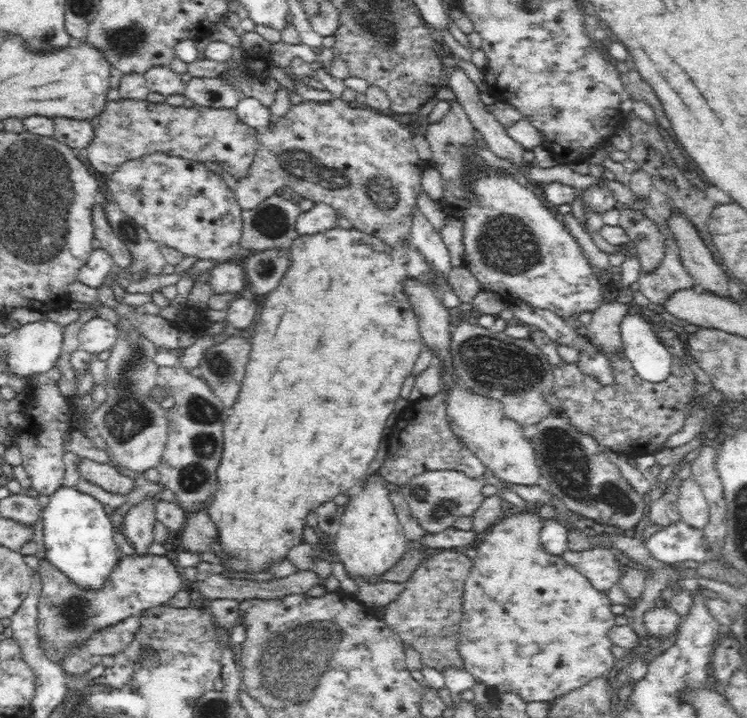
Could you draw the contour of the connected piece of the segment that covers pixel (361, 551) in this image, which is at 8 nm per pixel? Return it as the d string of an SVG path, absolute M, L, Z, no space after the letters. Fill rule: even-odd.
M378 473L367 474L355 491L350 492L346 506L341 508L342 518L339 532L331 538L330 547L336 559L344 564L348 576L356 581L356 578L365 576L366 582L374 584L380 574L390 570L395 562L407 552L408 540L403 535L403 529L394 511L394 504L390 498L390 492L384 484L385 479Z

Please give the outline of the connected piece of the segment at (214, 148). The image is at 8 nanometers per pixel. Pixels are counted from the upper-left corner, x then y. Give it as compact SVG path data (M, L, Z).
M120 99L108 101L100 114L89 121L93 127L94 138L86 148L87 158L91 166L104 175L116 172L124 162L140 160L150 154L160 152L194 162L214 162L222 166L222 170L228 172L230 178L239 182L250 176L250 168L258 158L258 150L262 148L262 143L260 143L262 129L252 127L246 121L242 121L235 108L219 109L200 105L186 108L186 106L171 106L166 101L163 104L153 104L147 100Z

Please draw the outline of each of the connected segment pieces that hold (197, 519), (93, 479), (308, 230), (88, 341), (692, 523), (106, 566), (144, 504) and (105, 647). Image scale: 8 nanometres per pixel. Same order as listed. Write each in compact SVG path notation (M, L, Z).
M199 511L189 514L185 527L180 533L185 550L189 552L214 552L223 558L219 554L215 524L206 515L206 512Z
M80 460L77 473L80 473L79 479L86 480L92 484L102 487L108 492L122 495L130 494L136 488L136 481L121 474L118 469L108 464L98 464L88 460Z
M320 202L312 209L301 212L296 218L295 229L299 237L316 237L328 233L338 225L339 214L331 207Z
M94 317L81 325L77 339L79 348L95 355L104 350L110 351L118 336L116 324L102 317Z
M686 480L678 488L678 510L681 521L696 530L706 529L710 522L710 500L704 495L703 489L694 480Z
M62 486L48 496L43 510L42 534L46 557L79 586L104 586L117 560L124 554L114 542L114 524L103 504L74 488Z
M156 494L146 496L140 504L134 504L124 518L121 529L128 541L134 543L136 553L148 553L148 548L154 540L152 530L156 524L156 508L160 502Z
M140 611L138 615L131 616L108 629L96 632L86 644L82 644L80 648L90 654L110 655L115 657L116 654L122 653L123 650L135 639L136 632L140 630L142 621L140 618L144 616L144 611Z

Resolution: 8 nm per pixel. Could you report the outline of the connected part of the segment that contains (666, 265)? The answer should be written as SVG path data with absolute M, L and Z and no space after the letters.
M669 244L663 257L651 271L641 269L637 284L640 292L650 300L651 307L657 308L671 292L692 287L695 280L684 268L679 252Z

